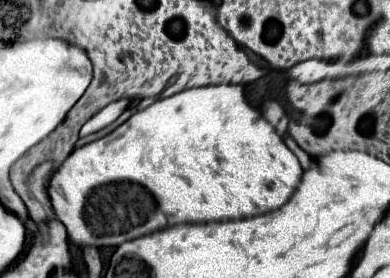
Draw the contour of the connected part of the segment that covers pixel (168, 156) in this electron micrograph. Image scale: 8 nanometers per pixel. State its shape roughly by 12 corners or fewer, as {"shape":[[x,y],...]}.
{"shape":[[242,85],[158,99],[48,193],[74,245],[264,215],[302,167]]}

